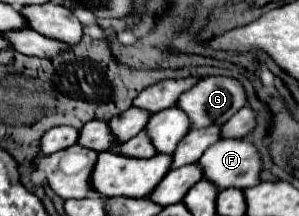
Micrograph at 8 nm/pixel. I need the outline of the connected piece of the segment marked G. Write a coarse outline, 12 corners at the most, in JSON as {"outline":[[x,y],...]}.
{"outline":[[207,77],[175,107],[191,131],[223,125],[245,107],[245,89],[231,77]]}

